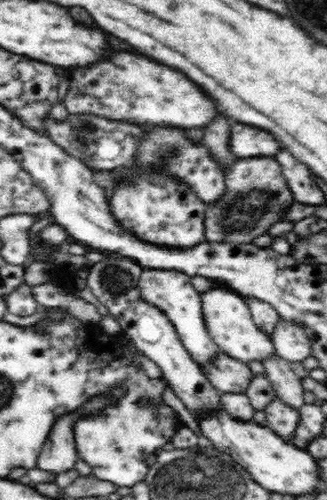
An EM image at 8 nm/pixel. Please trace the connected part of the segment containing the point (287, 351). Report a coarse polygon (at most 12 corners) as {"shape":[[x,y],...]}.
{"shape":[[280,319],[270,335],[275,353],[289,362],[311,355],[310,338]]}

